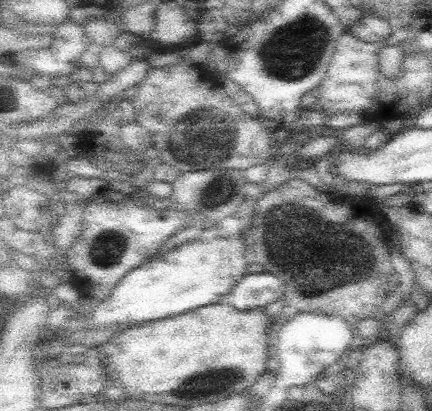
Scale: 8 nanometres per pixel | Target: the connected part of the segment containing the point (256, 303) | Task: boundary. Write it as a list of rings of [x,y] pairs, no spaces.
[[[261,272],[246,274],[232,289],[225,301],[240,312],[267,307],[284,296],[284,282],[280,276]]]

